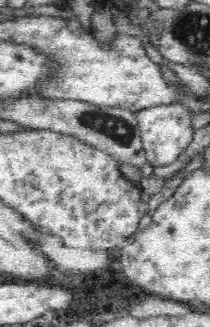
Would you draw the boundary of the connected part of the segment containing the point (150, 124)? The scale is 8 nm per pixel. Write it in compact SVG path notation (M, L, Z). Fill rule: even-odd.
M181 103L152 106L135 114L141 131L145 155L151 167L167 167L179 158L193 140L193 113Z

